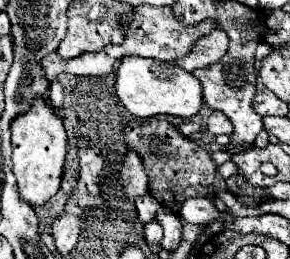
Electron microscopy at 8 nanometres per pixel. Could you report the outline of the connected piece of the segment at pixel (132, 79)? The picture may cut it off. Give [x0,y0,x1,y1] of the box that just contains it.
[116,55,202,119]

